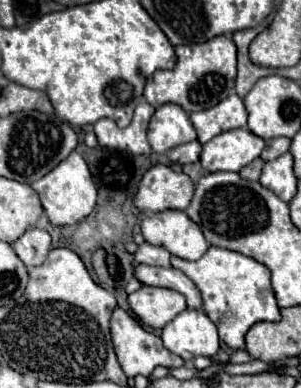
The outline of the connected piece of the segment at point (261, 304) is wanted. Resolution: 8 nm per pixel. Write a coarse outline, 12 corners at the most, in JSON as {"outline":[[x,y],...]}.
{"outline":[[209,247],[171,257],[201,291],[231,349],[259,321],[279,321],[265,265]]}

